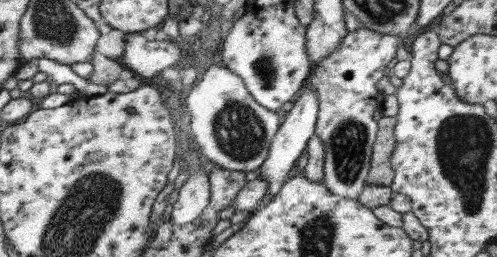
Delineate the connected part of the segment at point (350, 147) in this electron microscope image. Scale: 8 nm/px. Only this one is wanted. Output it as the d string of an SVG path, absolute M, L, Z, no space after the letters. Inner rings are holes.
M361 27L349 33L339 48L335 49L330 57L321 61L317 66L315 75L312 75L310 89L318 93L320 104L315 135L319 135L325 143L325 184L336 195L356 200L368 183L367 177L371 172L373 149L379 136L378 129L380 129L374 115L376 115L378 107L384 103L385 96L378 89L378 81L384 77L384 69L394 61L398 47L402 46L403 43L403 37L400 35L388 35Z

